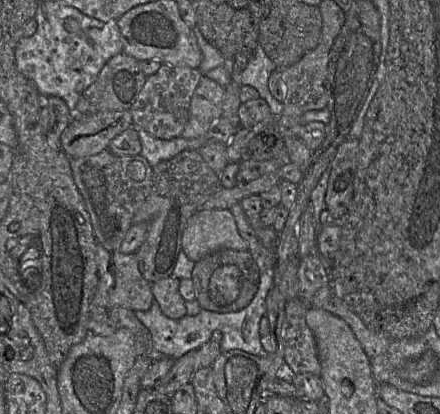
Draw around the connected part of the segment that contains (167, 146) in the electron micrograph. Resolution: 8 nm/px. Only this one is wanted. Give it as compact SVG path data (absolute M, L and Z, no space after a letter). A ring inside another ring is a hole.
M133 124L133 127L138 133L141 152L151 167L156 166L162 161L166 161L177 155L178 153L188 149L188 140L181 137L172 139L159 139L143 130L138 125Z

